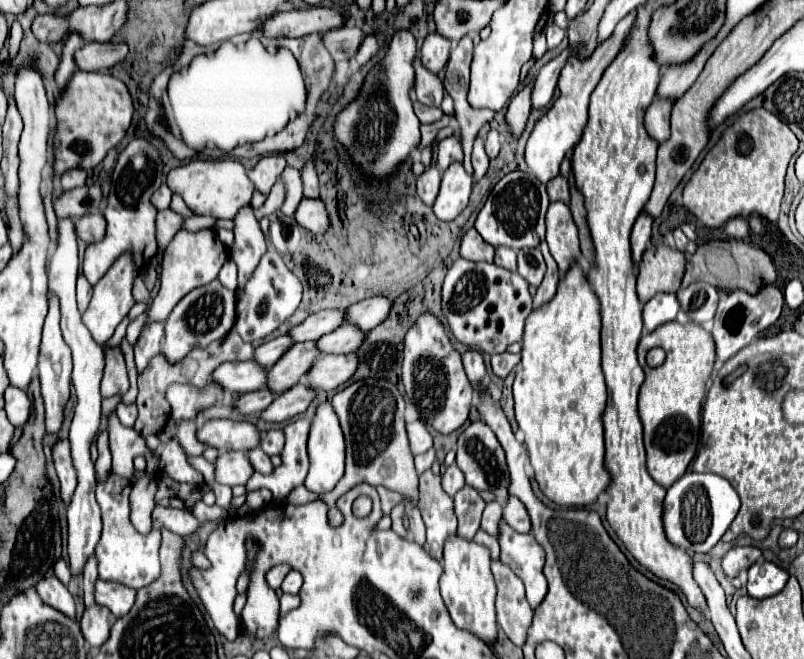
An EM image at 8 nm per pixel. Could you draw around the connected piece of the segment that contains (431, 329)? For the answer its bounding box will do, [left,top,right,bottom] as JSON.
[402,312,474,434]

